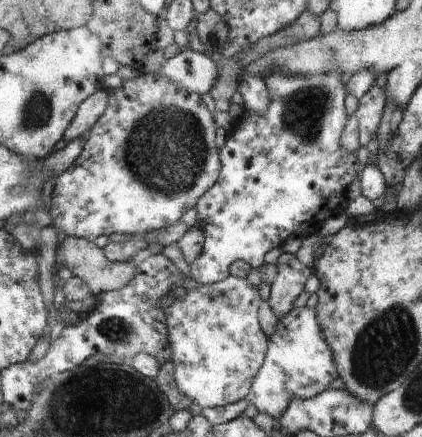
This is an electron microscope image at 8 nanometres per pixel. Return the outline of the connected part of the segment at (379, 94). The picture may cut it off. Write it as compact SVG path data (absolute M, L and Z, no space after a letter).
M374 84L358 101L355 112L358 119L359 143L366 146L376 133L381 122L381 117L387 100L384 88Z

